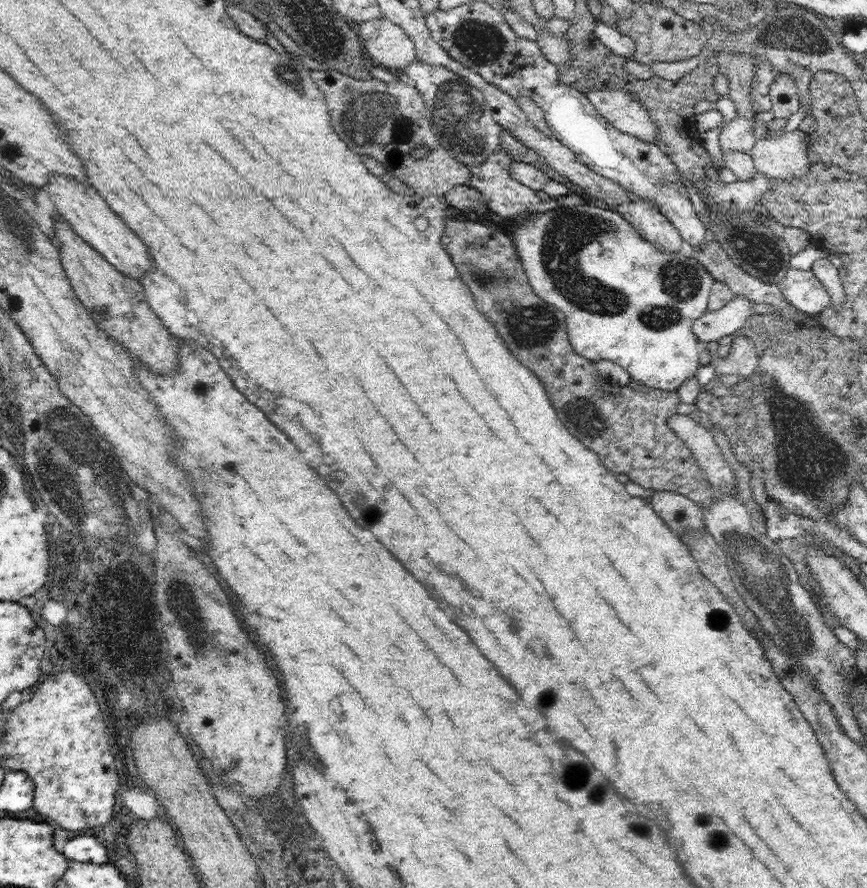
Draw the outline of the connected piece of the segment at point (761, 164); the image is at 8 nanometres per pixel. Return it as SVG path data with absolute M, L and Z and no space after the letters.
M799 129L789 132L773 131L755 140L755 146L750 153L755 169L767 177L780 177L780 179L801 177L806 170L809 171L807 149L809 146L808 134Z

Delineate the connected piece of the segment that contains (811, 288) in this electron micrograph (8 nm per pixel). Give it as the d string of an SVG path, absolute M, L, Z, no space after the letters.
M790 266L783 282L782 294L784 299L808 315L816 316L826 308L826 305L831 304L831 297L812 268L810 270L798 270Z

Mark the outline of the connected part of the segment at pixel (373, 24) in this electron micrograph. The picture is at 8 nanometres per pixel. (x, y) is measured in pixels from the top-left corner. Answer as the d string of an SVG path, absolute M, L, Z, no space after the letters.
M384 16L358 24L356 28L363 48L368 51L368 59L381 64L399 79L406 79L406 66L416 58L410 37Z

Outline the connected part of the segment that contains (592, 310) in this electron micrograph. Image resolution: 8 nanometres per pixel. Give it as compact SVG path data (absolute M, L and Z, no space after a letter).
M560 204L554 210L548 212L536 212L527 218L515 221L514 239L517 256L522 261L522 267L536 295L542 297L548 304L554 305L566 315L567 333L574 350L582 357L590 361L602 359L612 360L625 368L631 380L641 382L648 389L655 388L665 391L676 391L686 380L696 376L700 370L700 358L698 347L701 344L693 331L694 321L704 312L707 312L708 298L711 293L714 277L706 270L706 267L695 258L684 256L682 252L662 252L653 244L646 242L636 229L614 208L604 208L595 204L582 204L568 207Z

